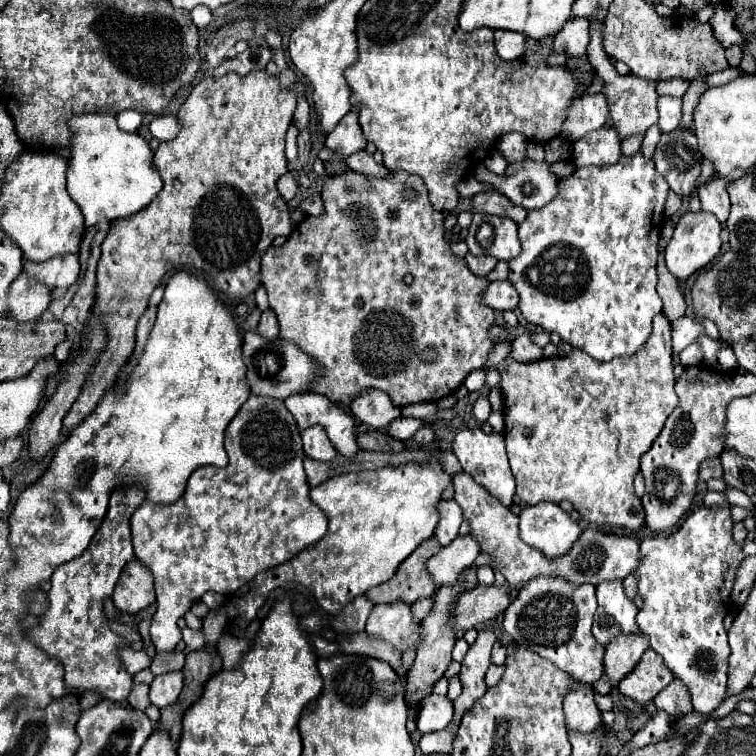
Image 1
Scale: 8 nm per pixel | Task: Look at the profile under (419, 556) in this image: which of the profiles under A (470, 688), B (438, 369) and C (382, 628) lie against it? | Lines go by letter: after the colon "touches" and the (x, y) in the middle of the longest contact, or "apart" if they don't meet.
A: apart
B: apart
C: touches (393, 602)

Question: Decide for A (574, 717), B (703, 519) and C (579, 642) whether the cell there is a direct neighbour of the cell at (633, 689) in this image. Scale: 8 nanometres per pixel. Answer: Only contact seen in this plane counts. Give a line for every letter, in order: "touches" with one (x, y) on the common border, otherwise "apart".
A: apart
B: touches (663, 661)
C: apart

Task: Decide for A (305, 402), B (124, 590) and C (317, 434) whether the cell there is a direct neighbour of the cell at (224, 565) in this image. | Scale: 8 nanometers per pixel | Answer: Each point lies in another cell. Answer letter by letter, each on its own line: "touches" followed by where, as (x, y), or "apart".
A: touches (292, 415)
B: touches (151, 573)
C: touches (302, 444)

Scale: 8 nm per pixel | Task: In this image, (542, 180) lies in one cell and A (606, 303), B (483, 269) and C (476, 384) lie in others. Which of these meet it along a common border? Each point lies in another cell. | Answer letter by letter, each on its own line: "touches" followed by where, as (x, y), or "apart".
A: touches (550, 201)
B: apart
C: apart

